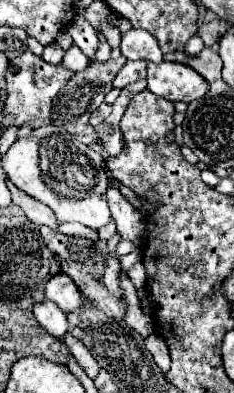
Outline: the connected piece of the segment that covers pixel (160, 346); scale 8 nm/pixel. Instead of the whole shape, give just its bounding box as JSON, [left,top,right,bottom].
[146,332,172,374]

